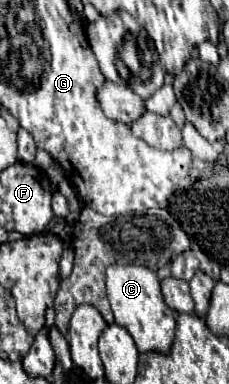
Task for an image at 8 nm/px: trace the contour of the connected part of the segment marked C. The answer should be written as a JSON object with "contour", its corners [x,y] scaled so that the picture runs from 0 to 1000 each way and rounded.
{"contour":[[[480,690],[463,701],[463,758],[507,846],[541,852],[576,872],[611,919],[742,919],[769,862],[769,815],[716,789],[699,732],[672,706],[611,690]]]}

